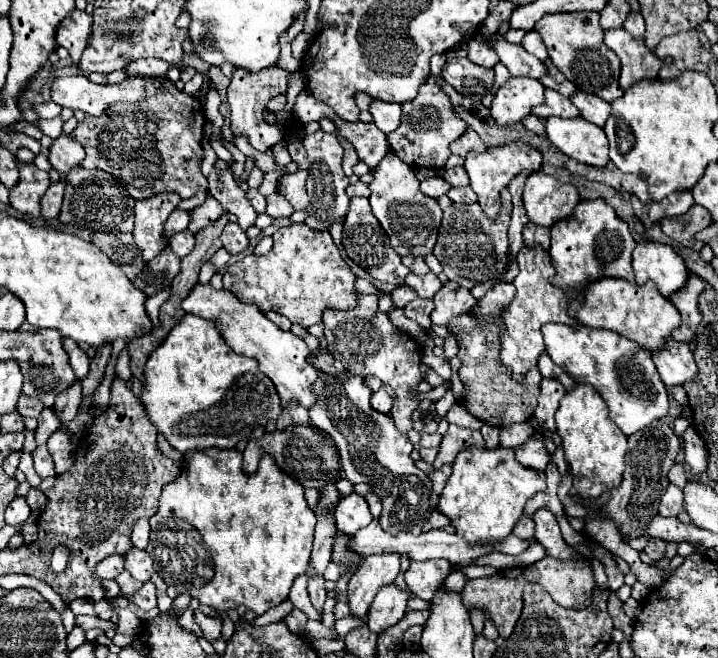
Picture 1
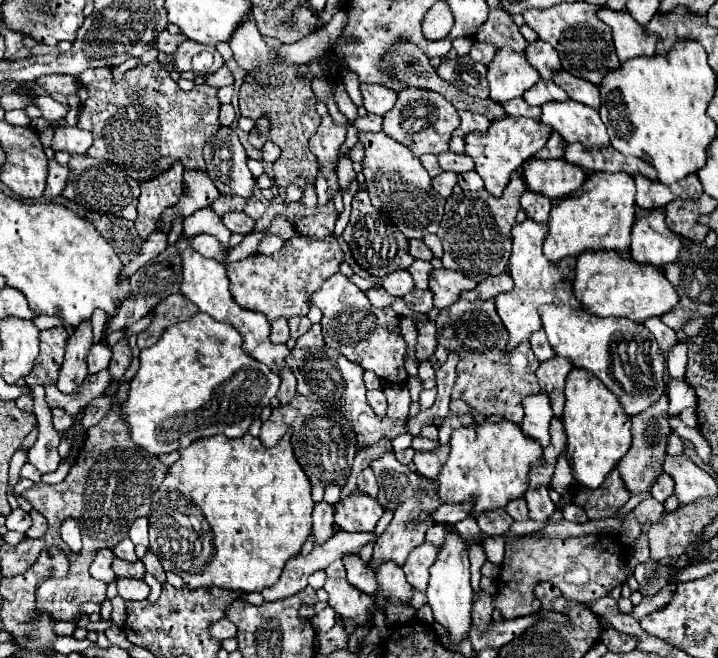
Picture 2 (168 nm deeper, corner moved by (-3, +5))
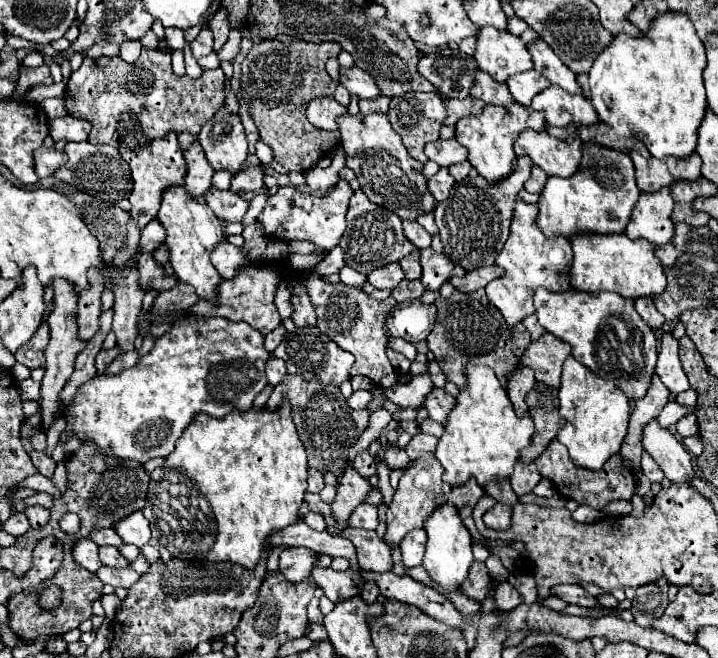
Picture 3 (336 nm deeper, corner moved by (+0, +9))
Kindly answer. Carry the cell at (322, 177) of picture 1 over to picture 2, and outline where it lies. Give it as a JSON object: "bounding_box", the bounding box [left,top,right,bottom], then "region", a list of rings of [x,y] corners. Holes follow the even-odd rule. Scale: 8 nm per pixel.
{"bounding_box":[310,116,346,198],"region":[[[326,116],[326,118],[322,118],[318,132],[310,140],[310,148],[312,148],[314,156],[318,158],[318,166],[322,168],[322,172],[330,184],[330,190],[328,190],[330,198],[336,190],[340,190],[334,166],[336,166],[344,138],[346,138],[346,128],[334,124],[334,120],[330,116]]]}

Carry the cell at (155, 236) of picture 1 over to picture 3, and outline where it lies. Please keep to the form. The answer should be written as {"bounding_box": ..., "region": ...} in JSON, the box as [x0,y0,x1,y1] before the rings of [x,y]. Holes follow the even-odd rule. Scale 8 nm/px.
{"bounding_box":[121,132,185,228],"region":[[[169,132],[165,138],[153,140],[149,146],[133,148],[133,150],[121,150],[121,156],[127,160],[127,164],[131,166],[131,174],[133,174],[133,192],[129,196],[131,216],[133,216],[133,220],[137,220],[137,226],[143,228],[149,220],[155,218],[165,188],[183,186],[183,182],[185,182],[183,152],[179,148],[177,136],[173,136],[173,132]]]}

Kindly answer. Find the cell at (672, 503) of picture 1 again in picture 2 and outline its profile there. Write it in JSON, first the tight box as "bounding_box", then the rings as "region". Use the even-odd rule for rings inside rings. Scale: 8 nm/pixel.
{"bounding_box":[650,472,674,502],"region":[[[660,472],[660,476],[656,476],[656,480],[654,480],[654,484],[652,484],[650,492],[652,492],[652,496],[654,496],[656,500],[662,500],[662,502],[664,502],[668,496],[672,496],[672,494],[674,494],[672,478],[670,478],[668,474]]]}

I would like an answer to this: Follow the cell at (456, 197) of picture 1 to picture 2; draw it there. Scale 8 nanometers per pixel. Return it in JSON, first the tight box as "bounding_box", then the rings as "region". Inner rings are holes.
{"bounding_box":[458,172,484,190],"region":[[[462,172],[458,174],[458,184],[464,188],[464,190],[480,190],[484,188],[480,176],[476,172]]]}

